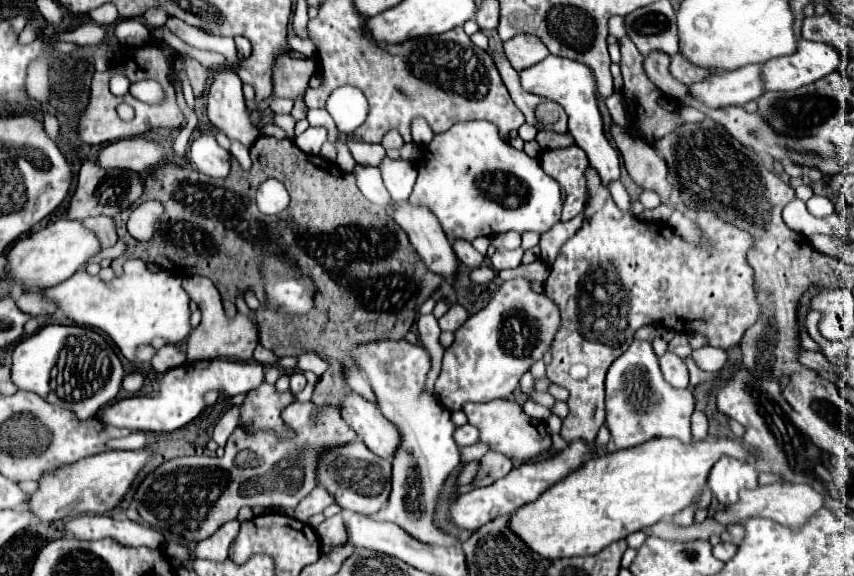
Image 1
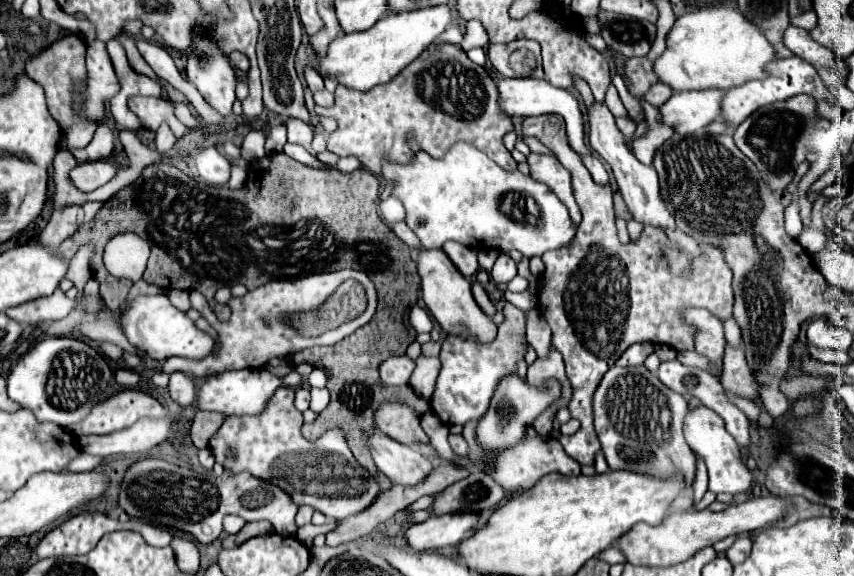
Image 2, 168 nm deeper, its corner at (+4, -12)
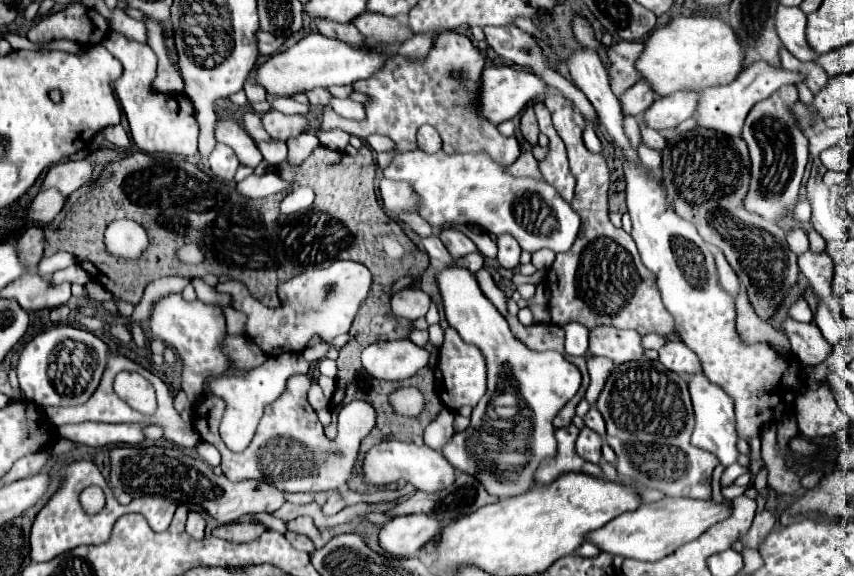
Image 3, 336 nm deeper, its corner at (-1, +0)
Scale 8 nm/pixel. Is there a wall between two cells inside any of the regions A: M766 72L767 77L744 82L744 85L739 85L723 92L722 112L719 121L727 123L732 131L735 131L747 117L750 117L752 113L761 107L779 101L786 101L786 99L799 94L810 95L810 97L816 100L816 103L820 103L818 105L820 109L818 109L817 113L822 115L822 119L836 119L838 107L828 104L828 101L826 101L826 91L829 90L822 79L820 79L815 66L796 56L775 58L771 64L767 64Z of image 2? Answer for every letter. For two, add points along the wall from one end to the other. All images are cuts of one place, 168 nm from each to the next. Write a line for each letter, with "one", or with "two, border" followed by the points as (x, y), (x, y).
A: one

